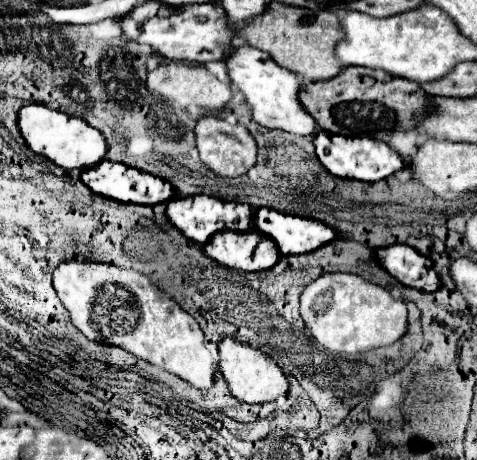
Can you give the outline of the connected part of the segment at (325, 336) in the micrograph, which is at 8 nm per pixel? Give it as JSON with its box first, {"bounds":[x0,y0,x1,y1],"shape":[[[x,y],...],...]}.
{"bounds":[300,272,406,354],"shape":[[[344,272],[324,274],[312,284],[308,284],[300,296],[300,314],[306,322],[306,328],[316,338],[316,342],[328,348],[330,352],[338,354],[362,354],[382,346],[390,346],[396,340],[400,340],[406,332],[406,306],[402,304],[402,300],[392,298],[386,288],[366,282],[356,274],[344,274]]]}

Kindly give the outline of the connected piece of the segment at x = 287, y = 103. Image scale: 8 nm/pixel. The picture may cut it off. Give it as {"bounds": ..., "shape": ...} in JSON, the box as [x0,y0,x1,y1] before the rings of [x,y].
{"bounds":[224,46,316,136],"shape":[[[234,46],[226,54],[224,64],[228,68],[232,86],[244,94],[252,116],[260,126],[278,128],[300,136],[316,134],[316,122],[312,120],[312,116],[308,116],[308,112],[304,112],[304,108],[300,108],[300,102],[296,102],[296,92],[302,84],[298,76],[294,76],[286,68],[280,68],[272,62],[272,58],[266,52],[256,50],[252,46]]]}

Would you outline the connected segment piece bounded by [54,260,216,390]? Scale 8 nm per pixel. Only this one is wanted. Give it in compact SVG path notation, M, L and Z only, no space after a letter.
M70 260L54 270L54 288L70 312L72 324L88 340L124 348L196 388L210 388L214 384L216 366L206 350L204 332L198 324L192 324L192 316L168 294L160 292L150 280L140 278L142 274L112 264L82 264Z

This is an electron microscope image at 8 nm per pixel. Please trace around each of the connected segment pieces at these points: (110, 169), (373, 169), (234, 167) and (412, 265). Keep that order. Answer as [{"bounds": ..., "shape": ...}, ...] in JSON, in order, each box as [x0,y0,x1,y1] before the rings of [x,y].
[{"bounds":[80,160,176,206],"shape":[[[102,160],[102,162],[94,164],[92,168],[80,170],[80,180],[94,194],[100,194],[100,196],[106,196],[106,198],[112,198],[112,200],[118,200],[118,202],[132,202],[132,204],[148,204],[148,206],[152,206],[152,204],[166,202],[166,200],[176,196],[174,188],[166,180],[150,176],[150,174],[140,172],[136,168],[118,164],[118,162],[110,162],[110,160]]]},{"bounds":[314,130,406,182],"shape":[[[320,130],[314,136],[314,148],[316,156],[322,162],[324,168],[328,168],[330,174],[338,178],[354,178],[354,180],[364,180],[364,182],[376,182],[392,172],[400,170],[406,166],[406,162],[386,144],[374,138],[352,138],[352,136],[342,136],[342,134],[330,134],[326,130]]]},{"bounds":[196,116,256,178],"shape":[[[206,116],[196,124],[196,148],[200,152],[200,160],[218,176],[236,178],[246,174],[256,164],[256,142],[252,134],[240,124],[228,124],[224,120]]]},{"bounds":[374,244,440,292],"shape":[[[394,244],[388,248],[378,248],[374,256],[376,256],[374,260],[380,264],[382,270],[398,278],[398,282],[408,288],[434,292],[440,286],[440,280],[432,270],[432,262],[410,246]]]}]

